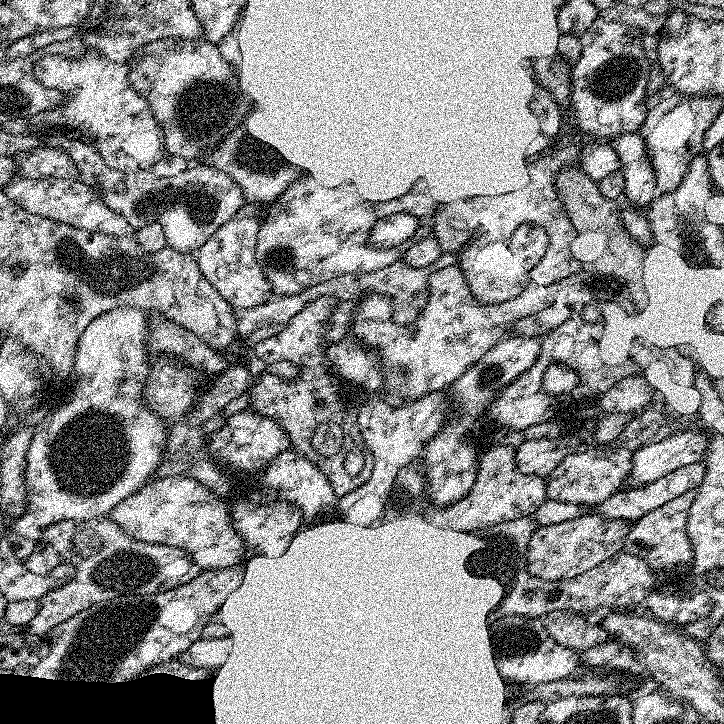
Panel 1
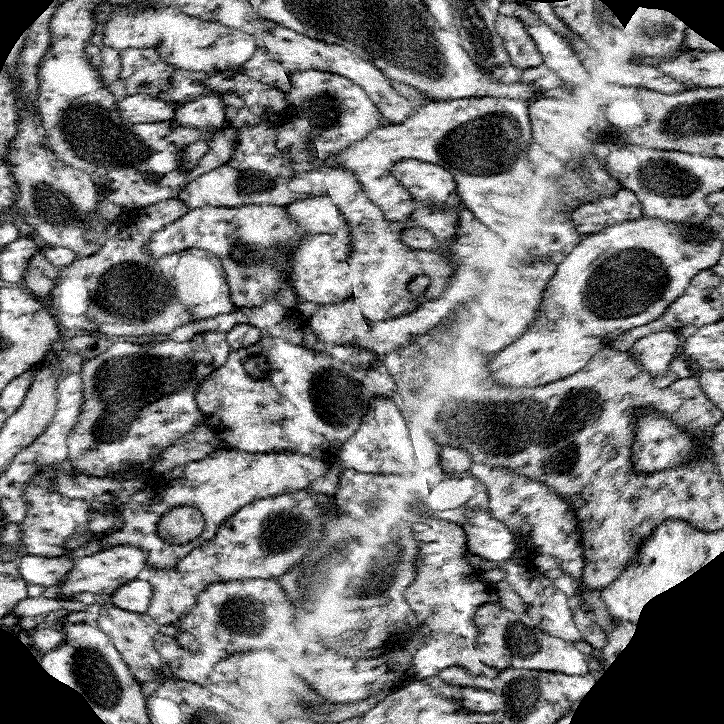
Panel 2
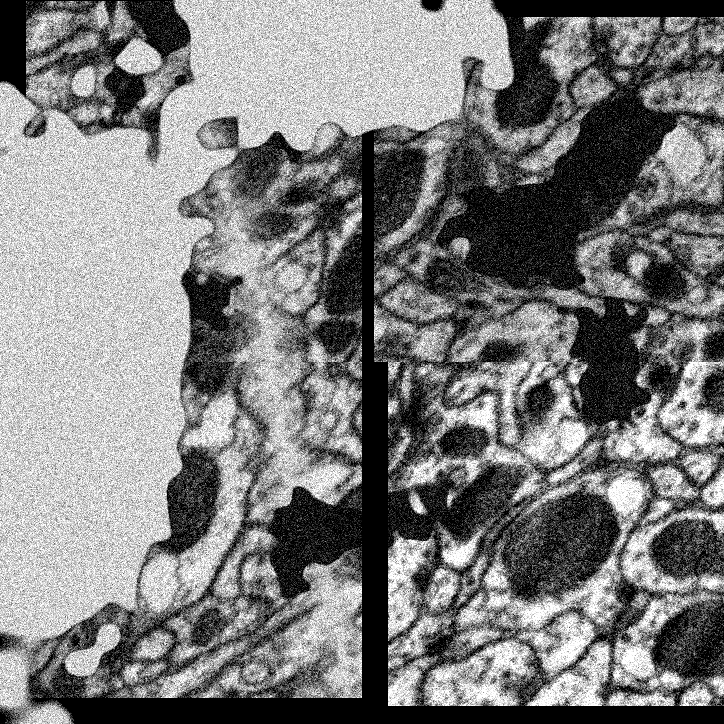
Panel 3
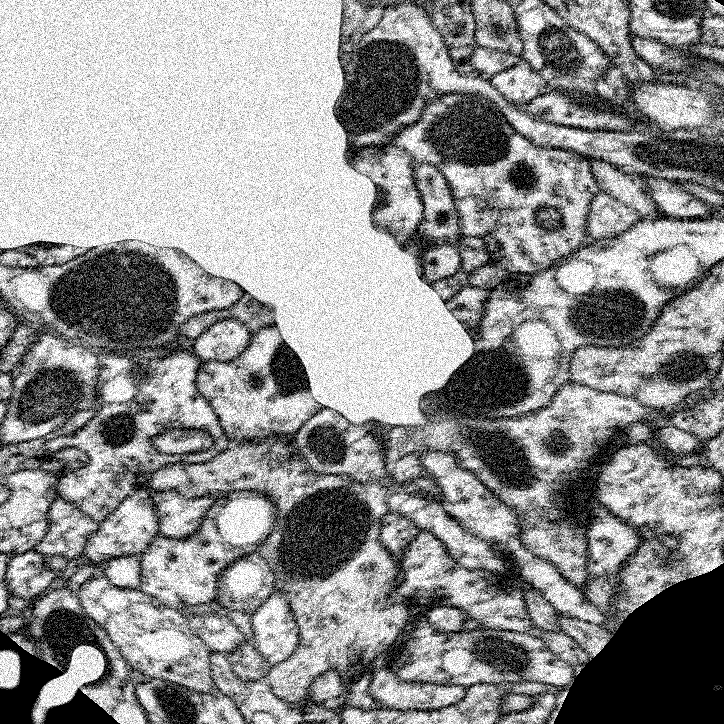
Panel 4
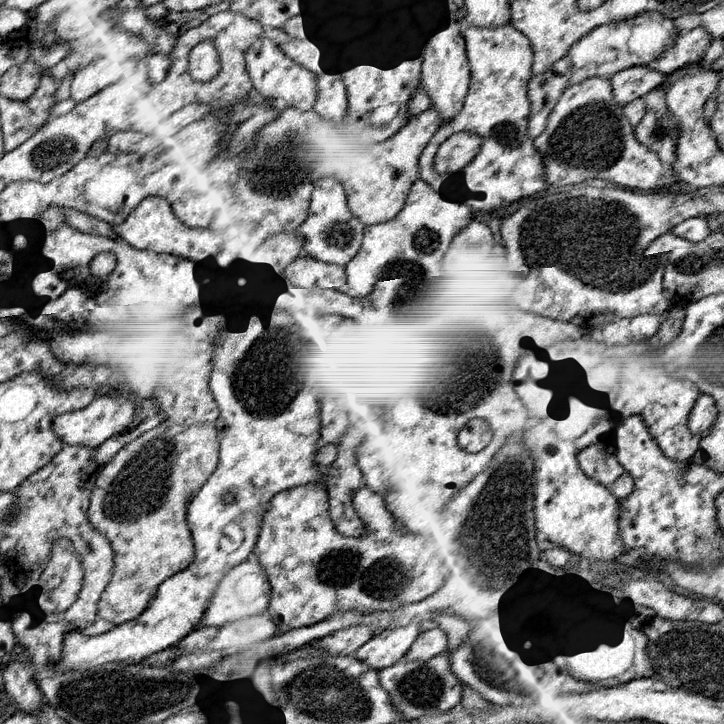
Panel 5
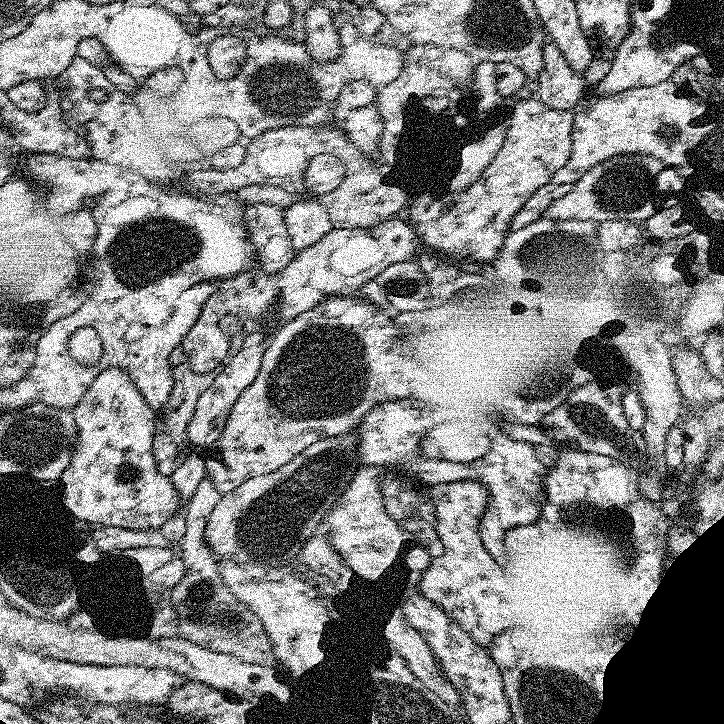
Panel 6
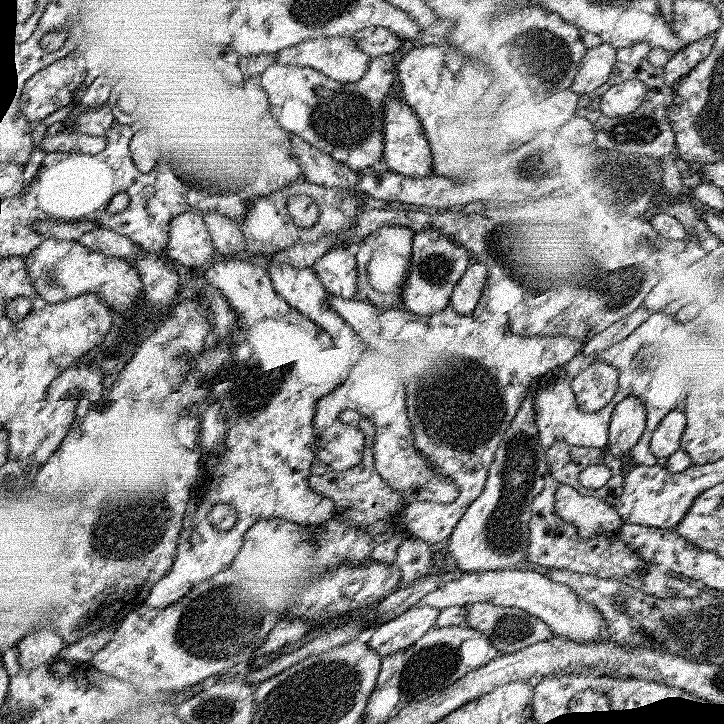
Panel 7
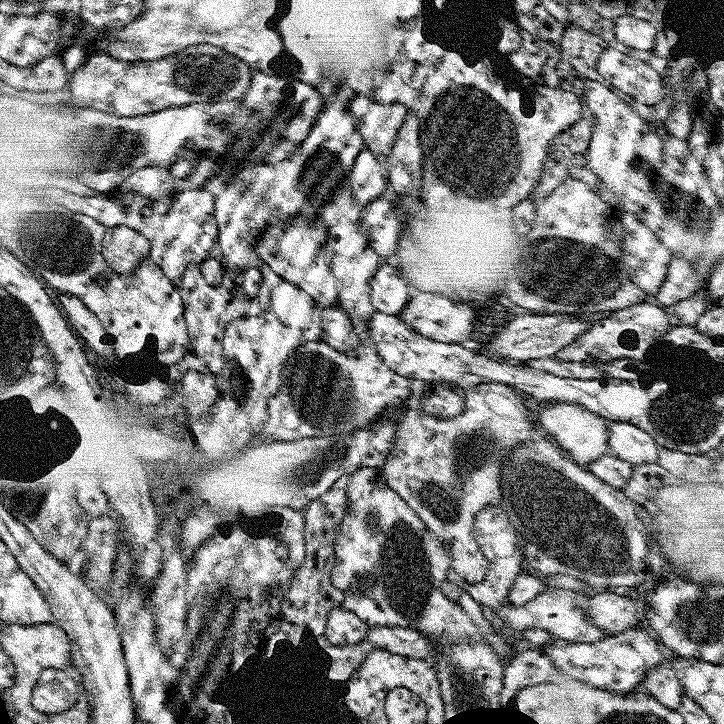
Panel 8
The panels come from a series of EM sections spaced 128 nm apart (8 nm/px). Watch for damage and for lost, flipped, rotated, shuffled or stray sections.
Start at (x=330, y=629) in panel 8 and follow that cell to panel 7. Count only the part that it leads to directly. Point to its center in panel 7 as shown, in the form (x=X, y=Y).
(x=666, y=441)

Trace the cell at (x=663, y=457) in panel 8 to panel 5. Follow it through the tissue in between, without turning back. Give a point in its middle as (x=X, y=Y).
(x=690, y=47)

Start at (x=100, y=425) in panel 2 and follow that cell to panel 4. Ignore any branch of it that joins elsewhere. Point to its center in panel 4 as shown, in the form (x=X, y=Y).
(x=138, y=398)

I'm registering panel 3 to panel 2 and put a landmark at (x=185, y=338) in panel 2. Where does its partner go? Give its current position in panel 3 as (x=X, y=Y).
(x=491, y=551)

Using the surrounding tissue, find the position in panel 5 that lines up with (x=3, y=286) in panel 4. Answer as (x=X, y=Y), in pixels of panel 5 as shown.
(x=691, y=199)

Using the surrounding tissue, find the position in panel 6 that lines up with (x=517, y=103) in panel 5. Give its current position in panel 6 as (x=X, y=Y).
(x=526, y=197)

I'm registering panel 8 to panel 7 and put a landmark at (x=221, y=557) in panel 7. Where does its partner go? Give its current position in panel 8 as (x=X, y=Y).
(x=108, y=223)

